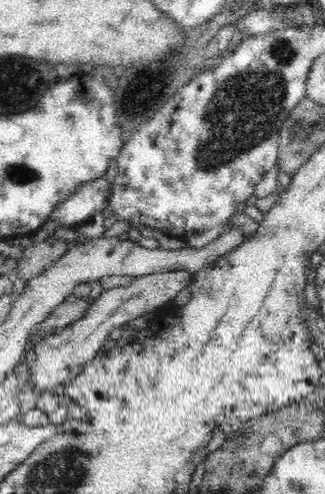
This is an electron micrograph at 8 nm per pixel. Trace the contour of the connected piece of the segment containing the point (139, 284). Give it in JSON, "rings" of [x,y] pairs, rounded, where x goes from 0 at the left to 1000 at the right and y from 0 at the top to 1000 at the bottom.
{"rings":[[[578,547],[455,555],[425,559],[400,577],[295,591],[255,644],[225,650],[185,674],[135,684],[105,702],[114,725],[92,743],[92,781],[126,796],[172,794],[178,779],[215,777],[246,755],[249,739],[317,713],[317,698],[345,666],[382,664],[394,650],[458,632],[483,632],[498,617],[526,613],[551,589],[588,575],[594,555]]]}

